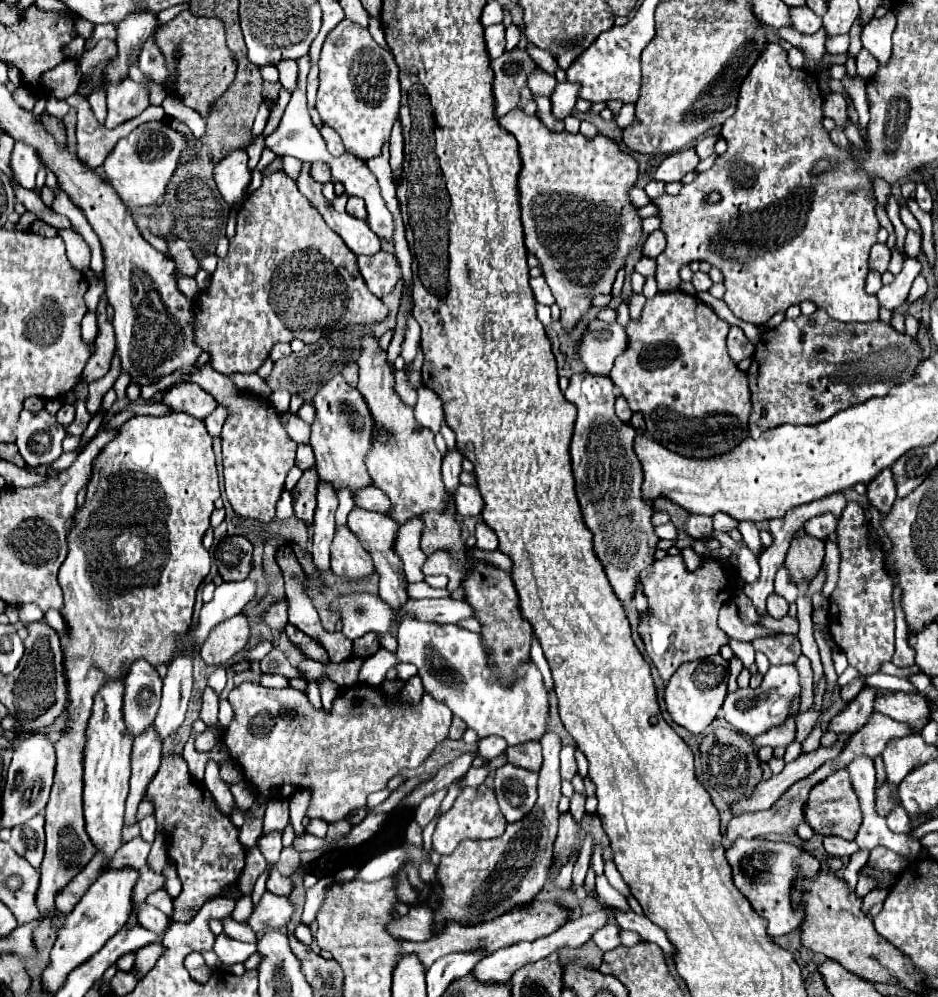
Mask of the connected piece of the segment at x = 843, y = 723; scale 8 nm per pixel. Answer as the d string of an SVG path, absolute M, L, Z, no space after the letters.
M865 687L855 697L855 701L851 701L837 717L833 717L833 721L829 723L829 731L845 733L845 735L857 733L871 719L871 715L873 715L873 703L875 703L873 687Z

